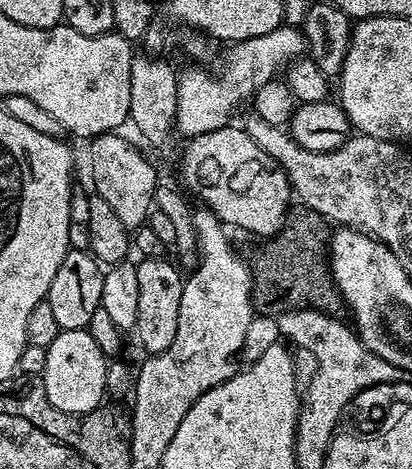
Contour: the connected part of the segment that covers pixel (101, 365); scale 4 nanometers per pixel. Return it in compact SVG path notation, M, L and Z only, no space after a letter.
M60 329L57 339L47 345L45 371L41 380L45 387L45 395L49 395L49 403L57 407L57 411L66 413L91 413L104 404L103 397L107 392L108 354L93 339L87 329Z

